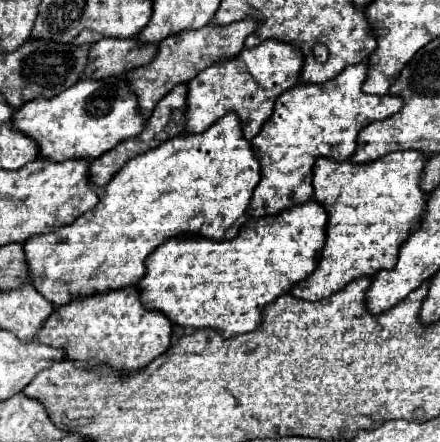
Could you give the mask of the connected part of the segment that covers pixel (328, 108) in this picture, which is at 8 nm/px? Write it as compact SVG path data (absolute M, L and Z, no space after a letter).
M348 66L342 74L322 84L296 84L286 90L278 100L274 114L252 138L262 166L262 180L254 190L250 216L260 218L278 214L290 206L302 204L312 198L312 166L316 158L326 156L332 160L348 160L356 150L356 138L370 122L384 120L402 108L402 98L392 94L364 94L362 84L368 76L368 66Z

